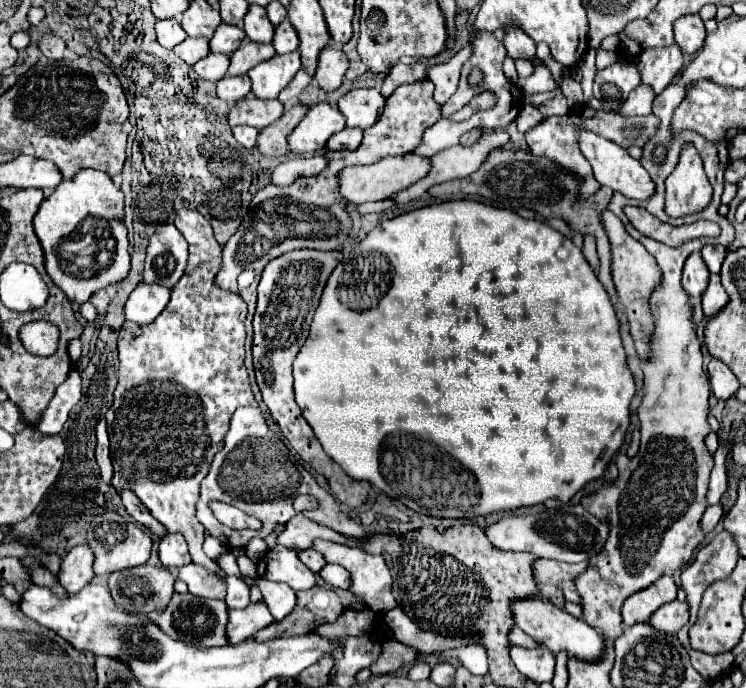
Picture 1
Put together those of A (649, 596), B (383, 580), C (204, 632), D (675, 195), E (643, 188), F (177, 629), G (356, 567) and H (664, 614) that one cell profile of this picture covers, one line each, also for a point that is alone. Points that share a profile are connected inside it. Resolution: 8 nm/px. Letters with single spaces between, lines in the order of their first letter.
A
B G
C F
D
E
H

